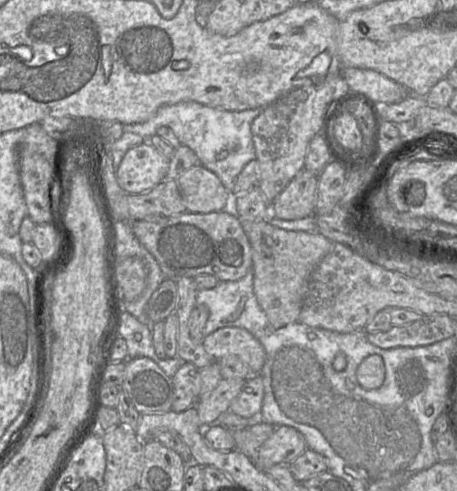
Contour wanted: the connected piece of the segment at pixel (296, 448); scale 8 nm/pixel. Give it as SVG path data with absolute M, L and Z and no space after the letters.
M280 426L261 445L257 454L258 468L290 464L307 449L303 435L290 426Z

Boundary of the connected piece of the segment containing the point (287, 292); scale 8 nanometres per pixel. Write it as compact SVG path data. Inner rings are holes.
M239 219L251 247L253 291L274 328L298 321L310 276L331 251L333 243L319 233L288 231L266 220Z

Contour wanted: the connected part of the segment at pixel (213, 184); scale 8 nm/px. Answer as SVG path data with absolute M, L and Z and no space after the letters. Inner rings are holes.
M202 165L189 168L176 182L186 211L191 213L222 211L229 197L229 191L220 179Z

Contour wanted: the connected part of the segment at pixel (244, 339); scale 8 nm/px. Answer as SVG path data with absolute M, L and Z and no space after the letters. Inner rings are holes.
M224 327L206 335L202 340L205 351L215 360L234 355L242 360L252 374L259 374L265 362L262 344L247 330Z

